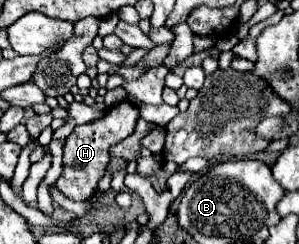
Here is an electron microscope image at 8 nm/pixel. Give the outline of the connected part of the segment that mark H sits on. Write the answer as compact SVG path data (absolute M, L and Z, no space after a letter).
M115 104L101 118L77 126L65 140L65 152L63 152L65 168L61 178L57 180L57 188L71 200L87 200L95 192L97 182L107 168L107 148L131 136L137 118L139 118L139 110L133 104Z

